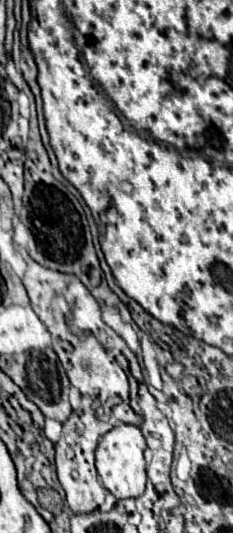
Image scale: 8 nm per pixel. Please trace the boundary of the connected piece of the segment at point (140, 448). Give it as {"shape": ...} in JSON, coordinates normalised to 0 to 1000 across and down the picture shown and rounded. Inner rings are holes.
{"shape":[[[502,794],[468,812],[451,812],[425,827],[425,839],[408,846],[408,876],[425,884],[425,895],[502,936],[545,936],[545,932],[597,932],[622,917],[622,820],[597,801],[554,797],[554,794]]]}

